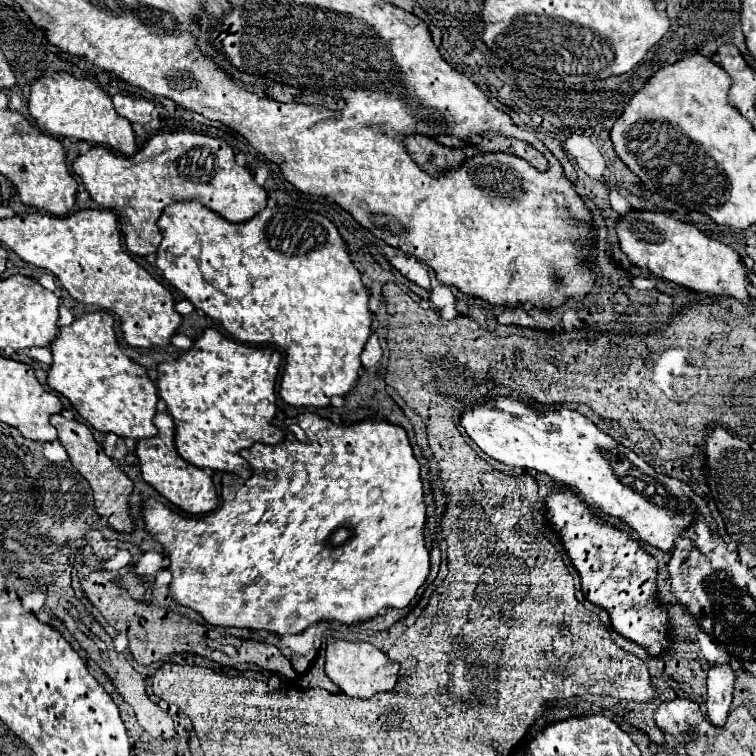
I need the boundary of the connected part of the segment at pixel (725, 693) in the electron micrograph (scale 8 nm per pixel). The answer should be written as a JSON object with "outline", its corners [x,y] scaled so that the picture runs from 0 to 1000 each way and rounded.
{"outline":[[[942,880],[937,888],[937,951],[944,959],[958,959],[971,922],[974,890],[966,880]]]}

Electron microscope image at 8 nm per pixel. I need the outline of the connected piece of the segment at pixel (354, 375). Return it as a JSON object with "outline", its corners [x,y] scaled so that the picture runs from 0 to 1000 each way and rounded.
{"outline":[[[238,266],[217,276],[209,300],[217,316],[206,335],[206,351],[228,380],[241,385],[259,409],[291,425],[312,451],[357,454],[378,464],[370,507],[370,522],[378,533],[429,541],[442,522],[455,525],[466,520],[479,488],[476,467],[495,440],[495,425],[487,409],[489,388],[463,343],[458,319],[439,292],[413,279],[365,271],[352,274],[331,292],[304,295],[259,266]]]}

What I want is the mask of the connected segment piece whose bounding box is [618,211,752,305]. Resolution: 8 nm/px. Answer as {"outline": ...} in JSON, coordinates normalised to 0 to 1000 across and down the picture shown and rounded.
{"outline":[[[841,279],[839,287],[820,287],[817,316],[820,329],[839,351],[857,356],[868,366],[923,388],[963,390],[984,403],[995,403],[995,390],[989,385],[995,377],[992,358],[984,353],[979,337],[968,327],[937,316],[918,298],[899,295],[876,282]]]}

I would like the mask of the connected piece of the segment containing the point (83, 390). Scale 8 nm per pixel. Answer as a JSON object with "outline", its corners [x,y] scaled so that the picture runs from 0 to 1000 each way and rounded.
{"outline":[[[114,414],[95,430],[79,433],[66,462],[71,478],[63,491],[63,509],[82,520],[119,565],[138,573],[153,573],[156,578],[175,578],[180,583],[209,573],[201,557],[206,549],[209,515],[193,488],[161,467],[146,414]]]}

